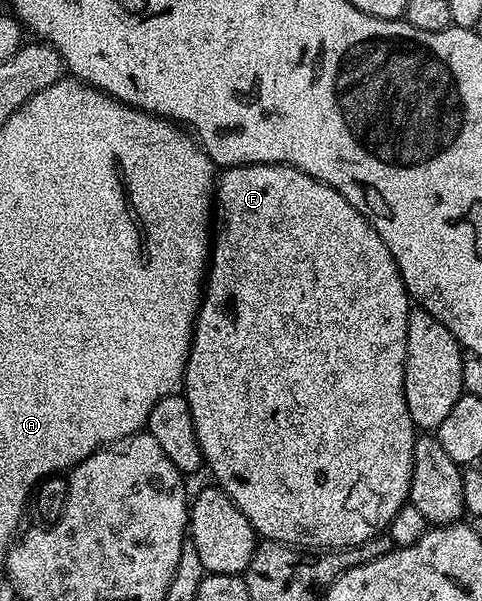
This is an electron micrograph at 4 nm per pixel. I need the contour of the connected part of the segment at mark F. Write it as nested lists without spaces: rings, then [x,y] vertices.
[[[257,162],[251,166],[231,166],[223,169],[216,178],[216,226],[218,234],[212,238],[212,253],[208,258],[208,273],[204,279],[202,302],[198,306],[198,318],[194,322],[194,335],[190,341],[190,351],[186,361],[186,377],[184,379],[184,396],[188,400],[188,408],[192,412],[192,424],[196,428],[196,440],[202,449],[202,461],[205,469],[214,473],[213,481],[219,490],[223,490],[244,512],[244,516],[252,524],[255,535],[272,542],[285,542],[287,546],[295,548],[345,548],[358,546],[364,540],[374,538],[389,527],[390,522],[400,512],[400,508],[407,505],[410,496],[410,481],[412,480],[412,452],[416,427],[412,416],[408,412],[408,404],[404,396],[404,368],[406,367],[406,337],[408,336],[408,316],[412,309],[412,299],[406,291],[404,280],[400,276],[400,268],[388,252],[388,244],[384,244],[382,237],[372,228],[372,224],[360,211],[352,208],[340,192],[336,192],[328,184],[300,172],[295,166],[284,166],[276,162]]]

